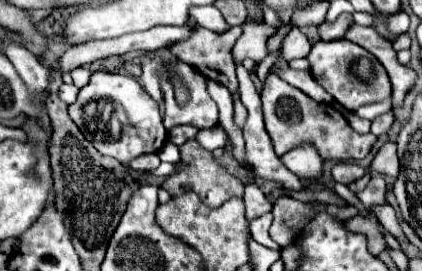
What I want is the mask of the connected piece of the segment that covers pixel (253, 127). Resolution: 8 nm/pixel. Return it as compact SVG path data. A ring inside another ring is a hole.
M243 64L237 66L237 78L239 78L241 102L243 102L243 106L249 110L249 116L247 116L247 122L245 122L245 128L243 128L243 138L245 138L245 144L247 144L247 148L245 148L245 162L247 162L247 168L253 170L253 172L255 172L257 176L261 176L261 178L281 182L281 184L283 184L285 188L289 188L289 190L301 190L301 182L299 182L299 178L297 178L293 172L285 170L285 166L279 162L277 154L273 152L269 134L267 134L267 130L265 130L265 126L263 126L261 98L259 98L259 94L255 92L255 86L253 86L253 82L251 82L251 76L249 76L249 72L243 68Z

